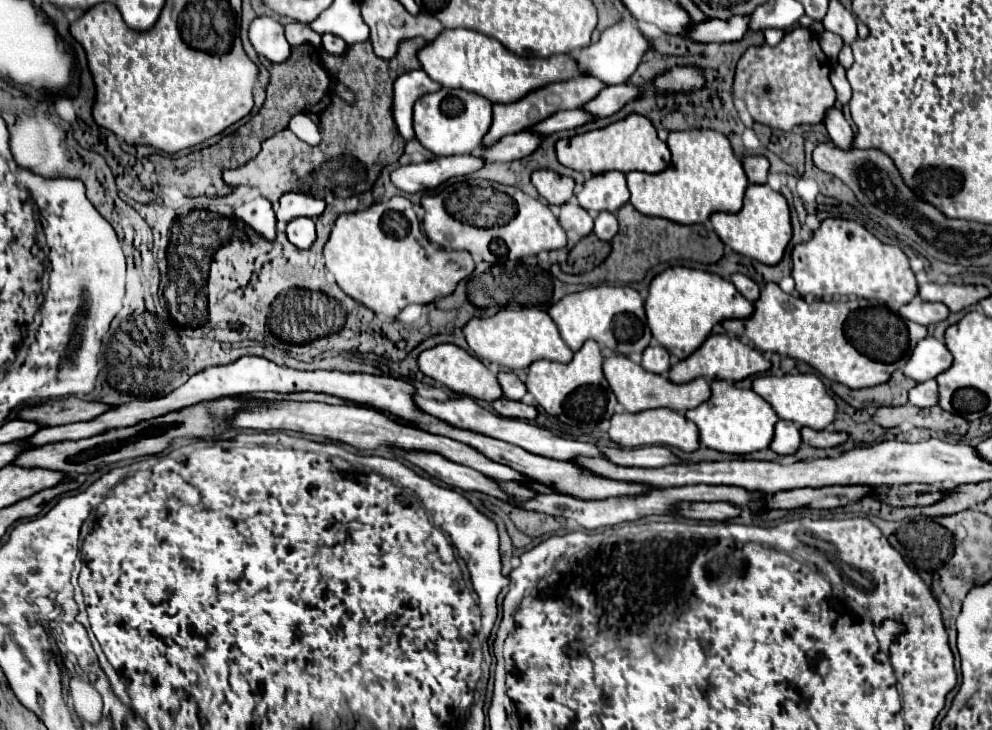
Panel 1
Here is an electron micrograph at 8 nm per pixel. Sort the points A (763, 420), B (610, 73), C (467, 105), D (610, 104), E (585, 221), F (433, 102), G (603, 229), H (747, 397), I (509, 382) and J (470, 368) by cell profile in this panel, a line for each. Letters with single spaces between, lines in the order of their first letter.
A H
B
C F
D
E
G
I
J

